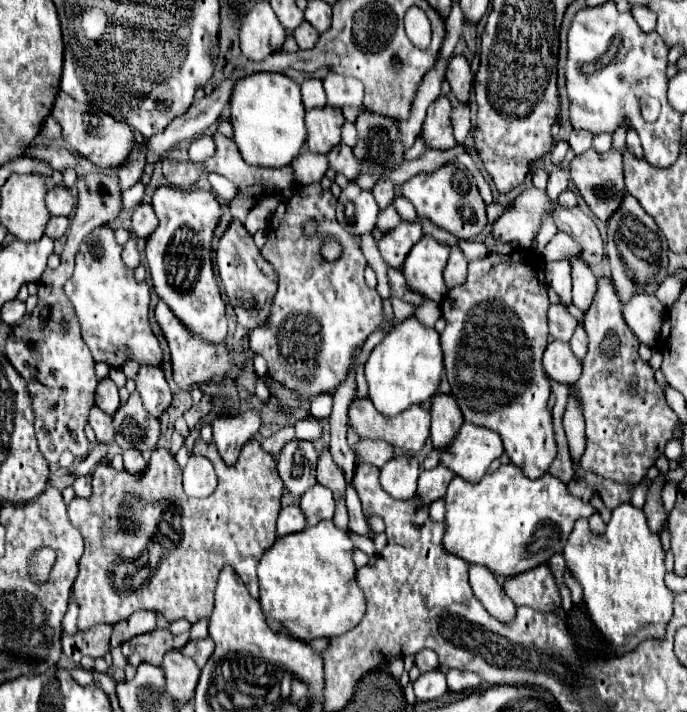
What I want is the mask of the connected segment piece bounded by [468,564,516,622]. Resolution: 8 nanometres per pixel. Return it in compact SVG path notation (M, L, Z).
M470 564L468 572L474 596L484 604L488 614L498 618L500 622L512 622L516 614L516 604L506 596L496 576L492 576L488 568L480 568L478 564Z

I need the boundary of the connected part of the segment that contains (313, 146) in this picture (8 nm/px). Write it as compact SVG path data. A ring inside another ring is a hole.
M328 104L306 112L308 148L314 154L326 154L328 148L340 144L340 126L345 118L342 109Z

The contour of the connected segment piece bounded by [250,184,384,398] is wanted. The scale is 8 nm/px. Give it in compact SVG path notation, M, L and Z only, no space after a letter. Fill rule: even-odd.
M310 184L310 186L294 186L294 194L290 200L282 202L268 226L268 242L260 250L262 256L276 268L278 274L278 292L272 300L272 316L268 322L264 322L260 328L250 332L250 346L254 352L266 358L268 362L268 372L270 376L290 388L300 392L302 396L316 396L320 392L334 392L334 388L344 380L348 366L350 366L350 356L356 346L364 344L364 340L384 324L384 314L382 314L382 298L376 288L370 288L364 280L364 268L366 268L366 258L362 256L362 250L358 246L358 240L344 232L344 228L336 220L336 198L332 196L330 190L322 190L320 184ZM310 218L316 220L326 220L326 232L314 236L314 238L304 238L302 236L302 224ZM324 238L336 238L342 246L342 254L338 260L328 262L322 256L322 242Z

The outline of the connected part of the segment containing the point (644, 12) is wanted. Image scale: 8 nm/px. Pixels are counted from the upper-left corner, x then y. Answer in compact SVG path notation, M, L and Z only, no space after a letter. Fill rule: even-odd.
M644 6L632 8L632 14L634 14L634 20L638 22L638 26L644 32L654 32L654 28L656 28L656 16L648 8L644 8Z

